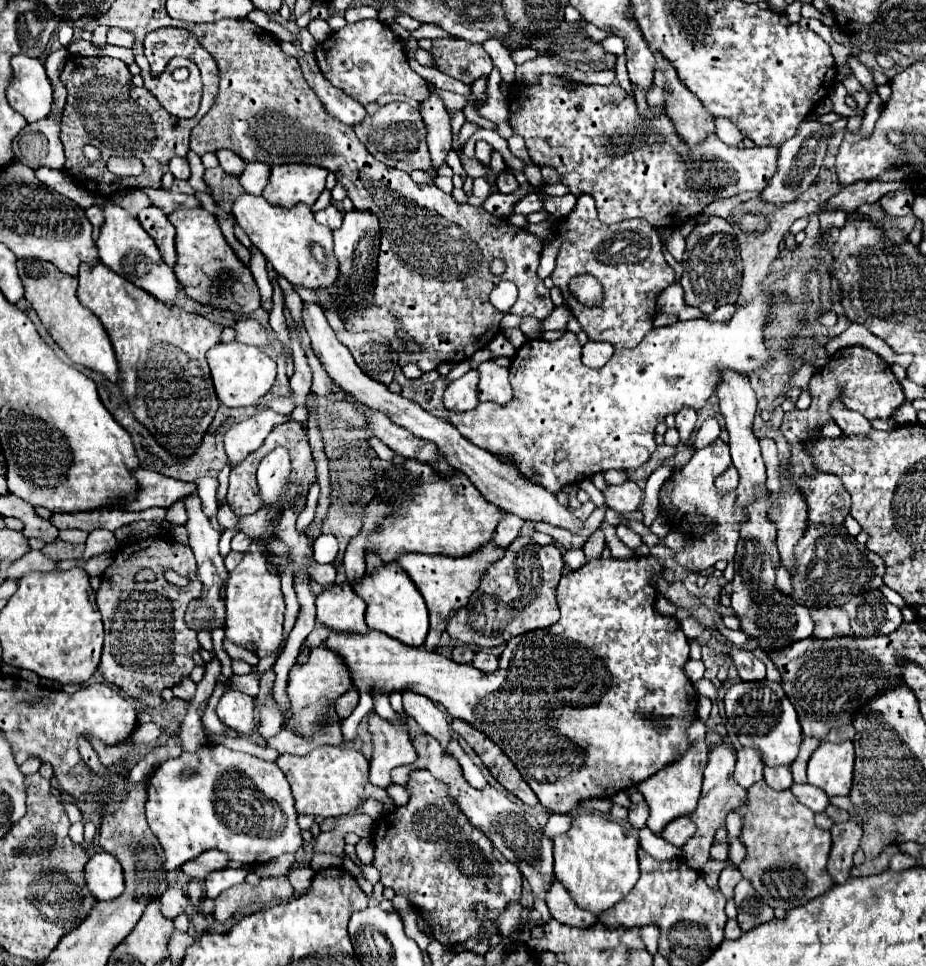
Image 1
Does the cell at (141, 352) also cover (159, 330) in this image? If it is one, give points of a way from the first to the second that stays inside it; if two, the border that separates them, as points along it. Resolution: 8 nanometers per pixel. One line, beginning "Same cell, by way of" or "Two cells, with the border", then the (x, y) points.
Same cell, by way of (150, 344)

